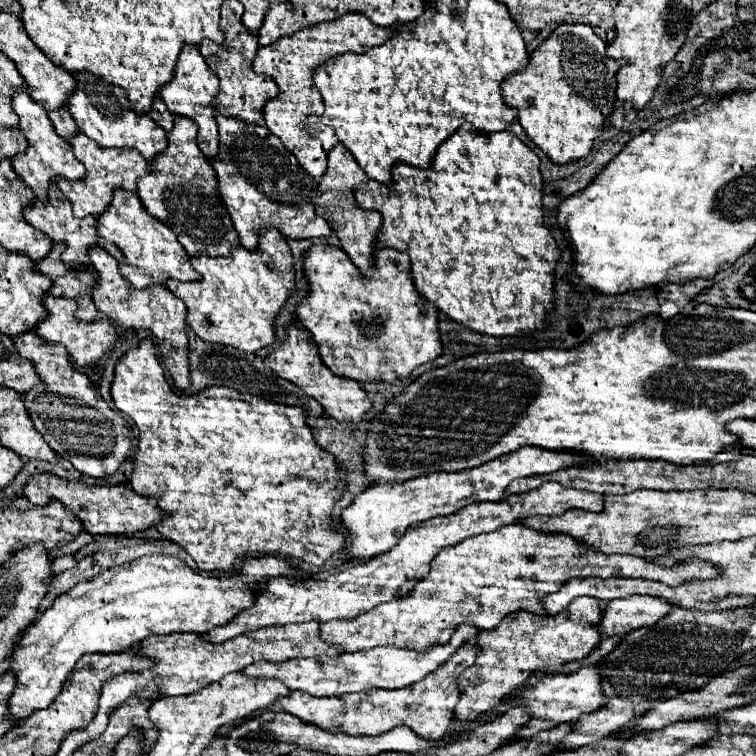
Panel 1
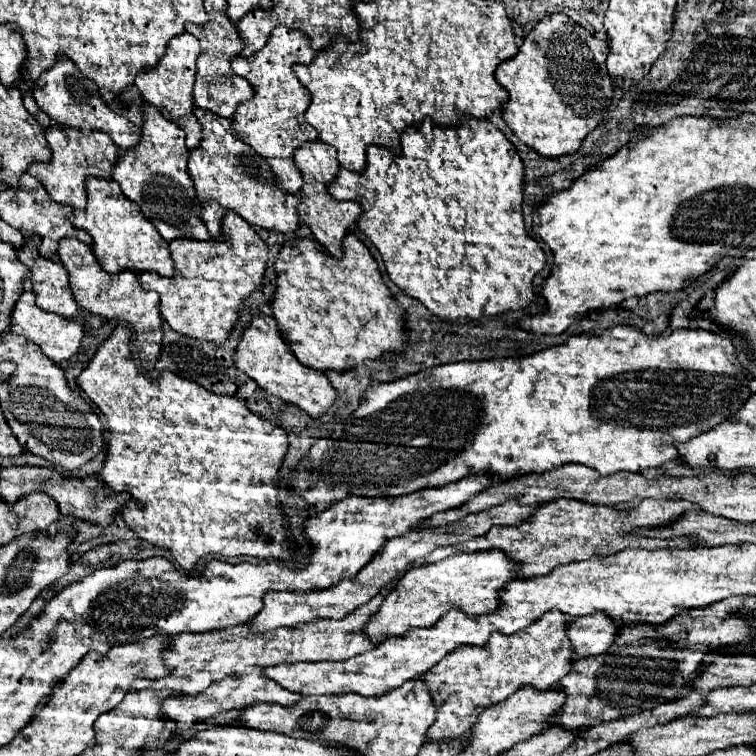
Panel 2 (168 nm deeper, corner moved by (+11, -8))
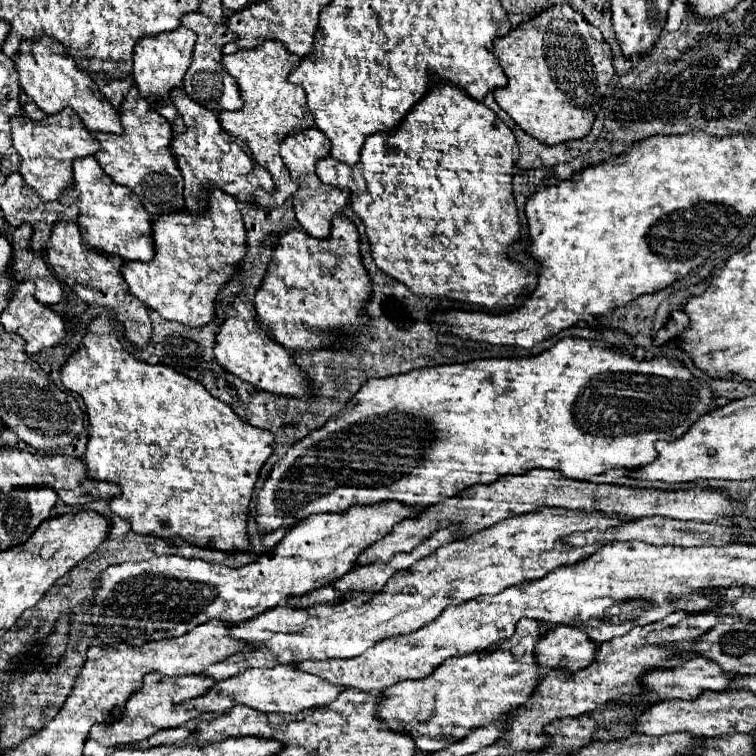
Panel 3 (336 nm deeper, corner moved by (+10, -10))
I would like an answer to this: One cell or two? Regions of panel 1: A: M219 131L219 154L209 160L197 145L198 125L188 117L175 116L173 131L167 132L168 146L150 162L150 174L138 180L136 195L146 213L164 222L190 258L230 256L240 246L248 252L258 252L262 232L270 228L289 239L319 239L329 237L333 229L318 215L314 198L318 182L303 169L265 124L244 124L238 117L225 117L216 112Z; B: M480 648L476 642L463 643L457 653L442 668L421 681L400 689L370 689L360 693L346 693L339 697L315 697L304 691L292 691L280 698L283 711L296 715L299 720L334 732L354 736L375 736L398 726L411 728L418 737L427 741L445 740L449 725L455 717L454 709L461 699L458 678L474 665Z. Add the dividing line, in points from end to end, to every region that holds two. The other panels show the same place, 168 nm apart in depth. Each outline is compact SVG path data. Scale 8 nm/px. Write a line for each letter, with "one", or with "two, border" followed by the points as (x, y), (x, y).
A: two, border (210, 160), (216, 175), (218, 193), (222, 198), (234, 228), (238, 232), (241, 245)
B: one

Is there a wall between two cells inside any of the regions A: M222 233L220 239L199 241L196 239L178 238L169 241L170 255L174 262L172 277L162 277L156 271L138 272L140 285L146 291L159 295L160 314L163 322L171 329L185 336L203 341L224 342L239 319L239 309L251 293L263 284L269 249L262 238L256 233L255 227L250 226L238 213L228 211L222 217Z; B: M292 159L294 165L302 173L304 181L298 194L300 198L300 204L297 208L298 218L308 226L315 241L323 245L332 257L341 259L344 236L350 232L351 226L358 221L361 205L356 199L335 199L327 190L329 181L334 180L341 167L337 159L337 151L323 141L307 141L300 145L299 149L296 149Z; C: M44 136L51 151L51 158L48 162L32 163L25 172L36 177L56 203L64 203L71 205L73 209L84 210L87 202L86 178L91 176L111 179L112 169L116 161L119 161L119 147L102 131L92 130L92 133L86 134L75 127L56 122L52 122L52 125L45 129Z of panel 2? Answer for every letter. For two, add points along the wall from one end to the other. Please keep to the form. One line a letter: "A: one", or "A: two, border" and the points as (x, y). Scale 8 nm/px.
A: one
B: one
C: one

